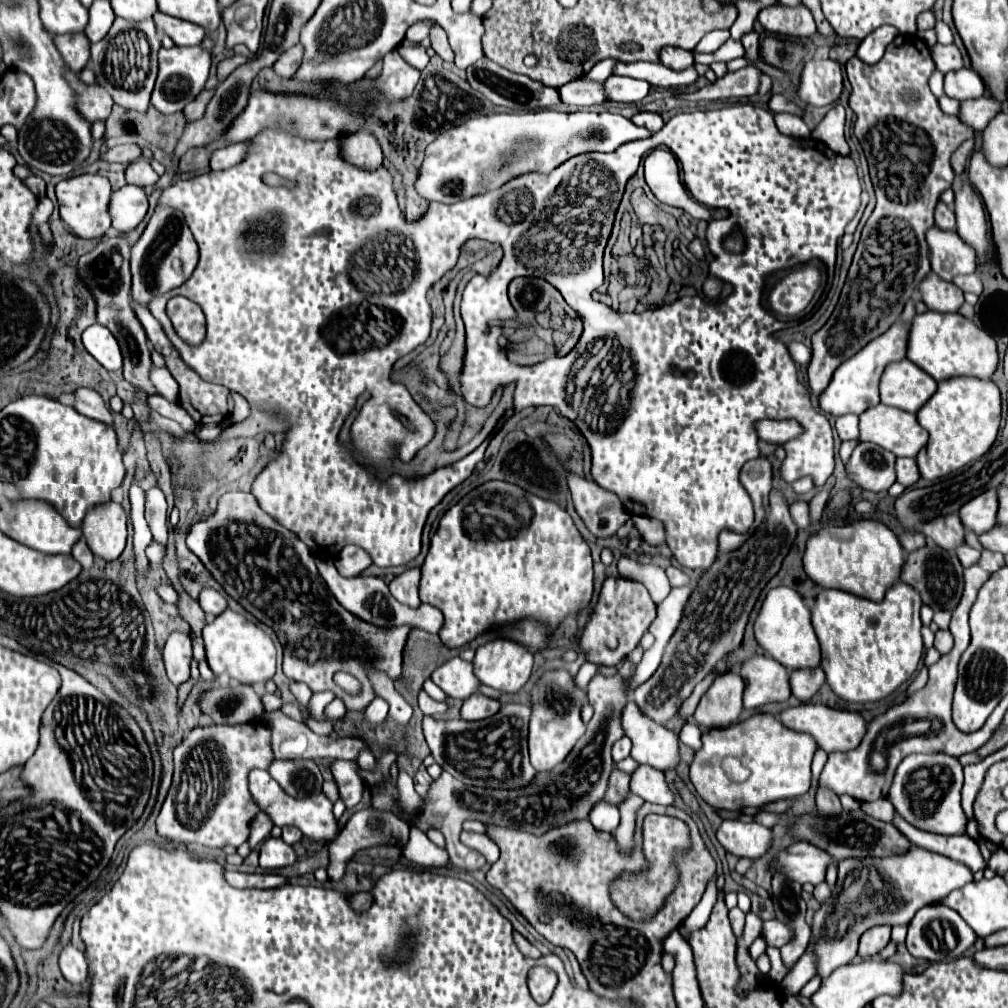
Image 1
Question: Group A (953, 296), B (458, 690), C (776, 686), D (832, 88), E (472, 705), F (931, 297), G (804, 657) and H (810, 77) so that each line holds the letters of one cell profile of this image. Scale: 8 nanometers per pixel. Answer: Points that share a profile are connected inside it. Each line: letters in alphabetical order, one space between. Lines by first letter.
A F
B
C
D H
E
G

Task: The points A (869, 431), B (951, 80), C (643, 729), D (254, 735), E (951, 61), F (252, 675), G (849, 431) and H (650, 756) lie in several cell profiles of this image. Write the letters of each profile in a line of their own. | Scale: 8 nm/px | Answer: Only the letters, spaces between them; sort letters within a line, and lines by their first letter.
A
B
C H
D
E
F
G

